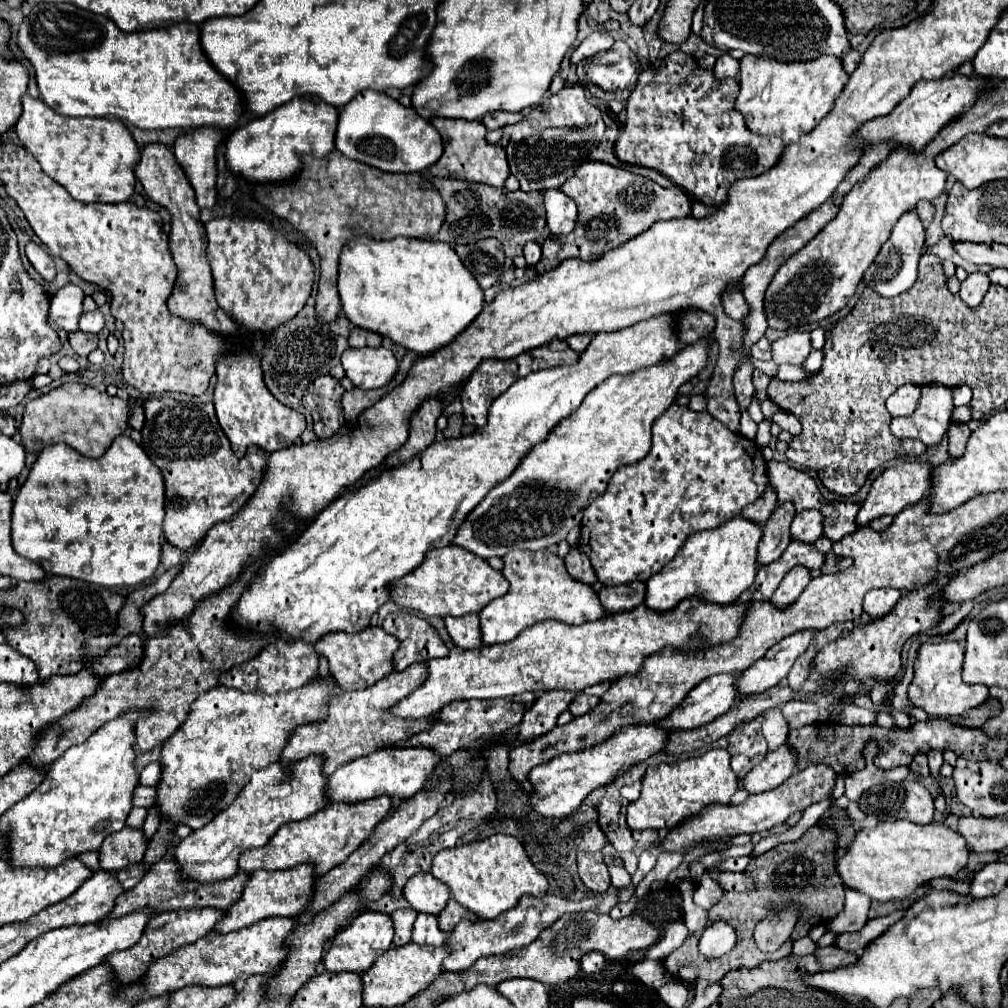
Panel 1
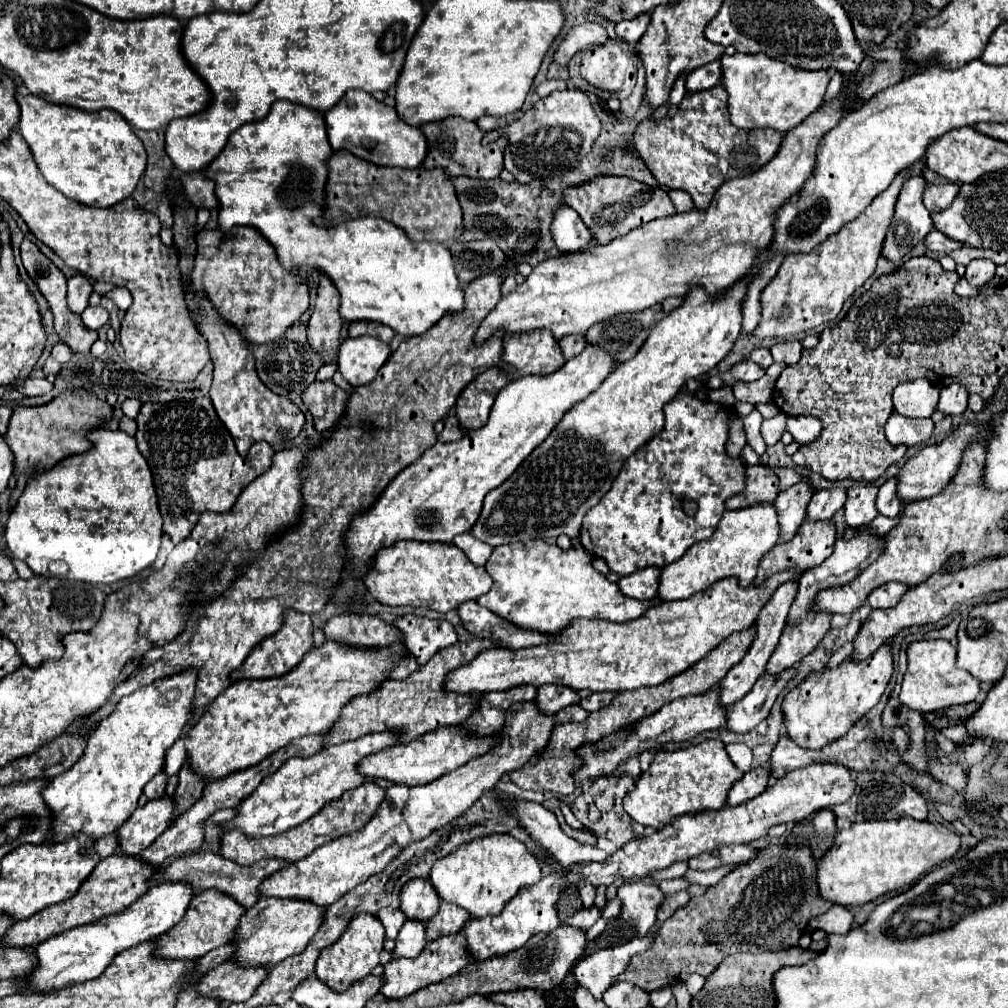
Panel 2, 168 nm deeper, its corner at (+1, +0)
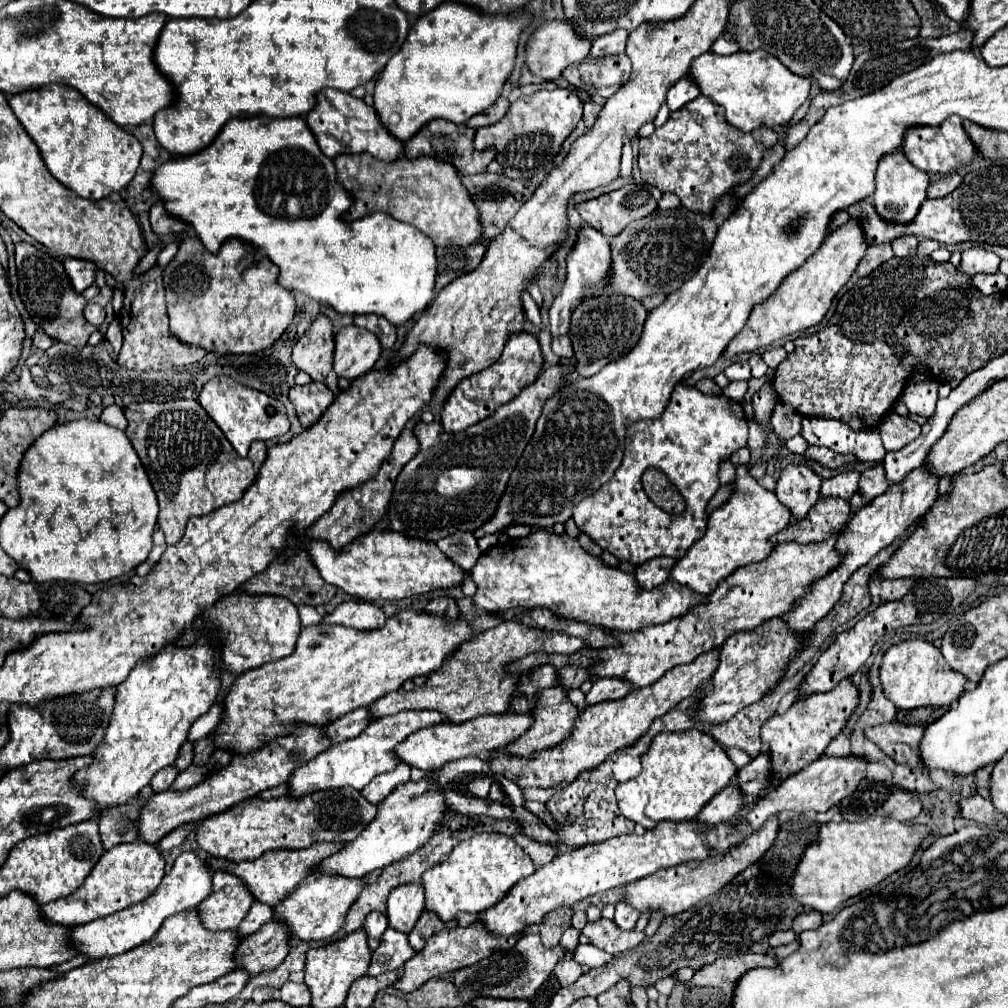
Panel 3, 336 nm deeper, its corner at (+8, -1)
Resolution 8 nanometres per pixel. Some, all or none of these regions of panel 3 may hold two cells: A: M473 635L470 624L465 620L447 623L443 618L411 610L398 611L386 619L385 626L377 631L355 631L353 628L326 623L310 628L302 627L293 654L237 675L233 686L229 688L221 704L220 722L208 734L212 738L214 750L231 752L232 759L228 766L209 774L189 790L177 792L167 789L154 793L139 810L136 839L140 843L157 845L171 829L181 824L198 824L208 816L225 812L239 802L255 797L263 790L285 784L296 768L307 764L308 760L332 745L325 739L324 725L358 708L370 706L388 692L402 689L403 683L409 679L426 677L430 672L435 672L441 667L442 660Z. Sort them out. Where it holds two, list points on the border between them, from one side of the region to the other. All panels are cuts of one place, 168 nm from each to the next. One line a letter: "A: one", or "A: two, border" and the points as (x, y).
A: two, border (322, 729), (317, 726), (300, 726), (289, 735), (268, 742), (252, 754), (232, 755)

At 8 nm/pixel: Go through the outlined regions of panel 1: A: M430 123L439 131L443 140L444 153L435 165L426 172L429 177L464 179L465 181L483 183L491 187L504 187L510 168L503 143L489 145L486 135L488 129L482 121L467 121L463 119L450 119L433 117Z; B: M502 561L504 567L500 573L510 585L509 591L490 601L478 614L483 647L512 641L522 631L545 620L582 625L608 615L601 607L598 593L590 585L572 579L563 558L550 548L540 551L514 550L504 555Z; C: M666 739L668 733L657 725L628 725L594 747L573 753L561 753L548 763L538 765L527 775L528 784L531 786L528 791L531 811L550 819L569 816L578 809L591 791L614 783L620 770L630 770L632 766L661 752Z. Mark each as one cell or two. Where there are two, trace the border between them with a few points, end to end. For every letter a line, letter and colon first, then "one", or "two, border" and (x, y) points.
A: one
B: one
C: one

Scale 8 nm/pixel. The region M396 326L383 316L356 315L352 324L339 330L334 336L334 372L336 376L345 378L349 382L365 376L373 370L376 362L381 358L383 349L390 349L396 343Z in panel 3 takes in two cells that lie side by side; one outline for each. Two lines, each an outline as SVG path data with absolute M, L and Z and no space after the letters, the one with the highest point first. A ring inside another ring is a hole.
M356 315L353 317L352 324L375 334L382 349L390 349L396 343L396 326L383 319L383 316Z
M351 324L334 336L334 372L349 382L373 370L383 349L375 334Z

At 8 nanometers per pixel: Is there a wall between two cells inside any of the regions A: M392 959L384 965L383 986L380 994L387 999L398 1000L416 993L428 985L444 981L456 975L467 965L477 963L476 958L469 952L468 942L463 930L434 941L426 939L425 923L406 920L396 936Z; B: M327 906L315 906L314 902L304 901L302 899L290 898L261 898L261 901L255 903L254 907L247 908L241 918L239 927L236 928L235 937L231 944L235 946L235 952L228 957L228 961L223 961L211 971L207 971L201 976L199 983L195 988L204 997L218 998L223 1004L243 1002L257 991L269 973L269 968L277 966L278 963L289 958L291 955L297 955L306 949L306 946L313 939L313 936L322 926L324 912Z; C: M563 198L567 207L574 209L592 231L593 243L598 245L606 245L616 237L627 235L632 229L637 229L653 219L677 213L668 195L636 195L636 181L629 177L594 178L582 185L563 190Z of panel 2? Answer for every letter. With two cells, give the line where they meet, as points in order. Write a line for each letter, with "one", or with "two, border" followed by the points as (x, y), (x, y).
A: two, border (428, 941), (413, 958), (392, 958)
B: two, border (228, 961), (233, 961), (237, 965), (242, 966), (263, 965), (269, 967)
C: one

